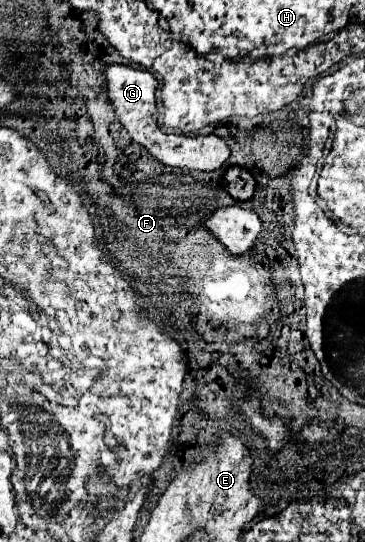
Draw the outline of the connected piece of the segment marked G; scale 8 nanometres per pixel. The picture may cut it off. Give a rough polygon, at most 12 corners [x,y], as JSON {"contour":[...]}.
{"contour":[[105,71],[107,97],[131,141],[169,167],[215,171],[231,155],[217,135],[167,135],[157,79]]}

